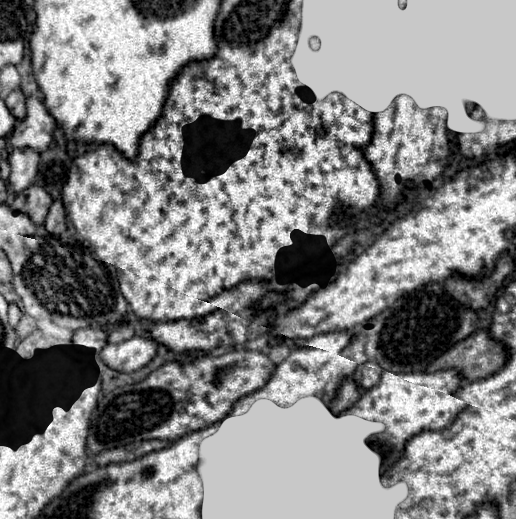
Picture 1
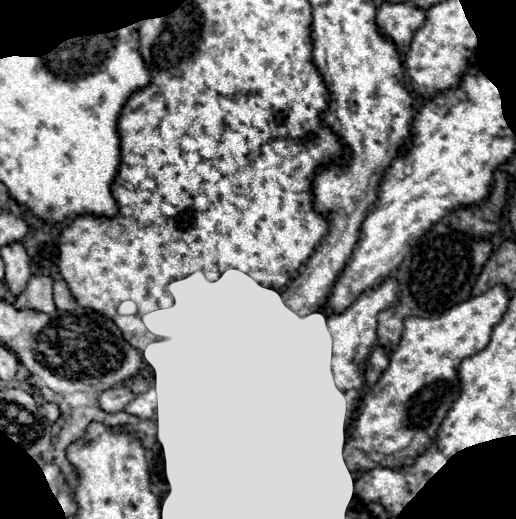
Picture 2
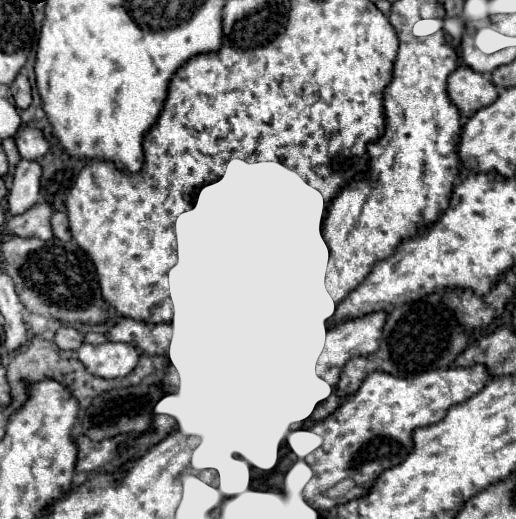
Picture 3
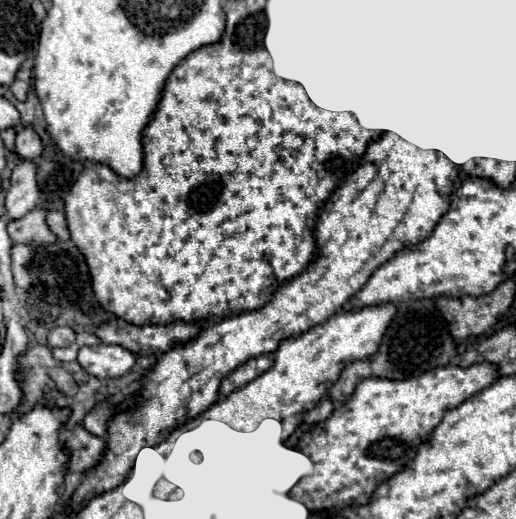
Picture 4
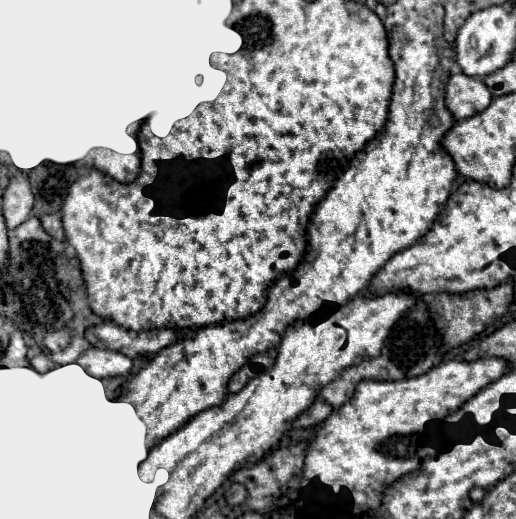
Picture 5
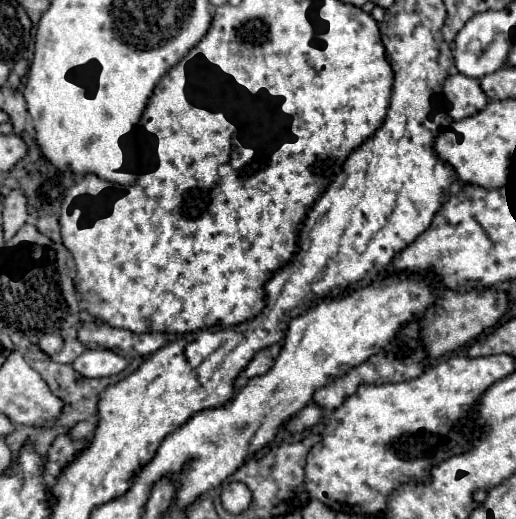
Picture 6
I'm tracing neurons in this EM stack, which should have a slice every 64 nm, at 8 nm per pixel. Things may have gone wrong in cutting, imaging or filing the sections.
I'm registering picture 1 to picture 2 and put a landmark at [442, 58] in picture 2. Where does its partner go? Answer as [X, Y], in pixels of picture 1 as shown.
[492, 134]

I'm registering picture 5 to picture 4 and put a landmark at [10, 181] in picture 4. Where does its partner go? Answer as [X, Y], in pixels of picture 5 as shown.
[9, 183]

